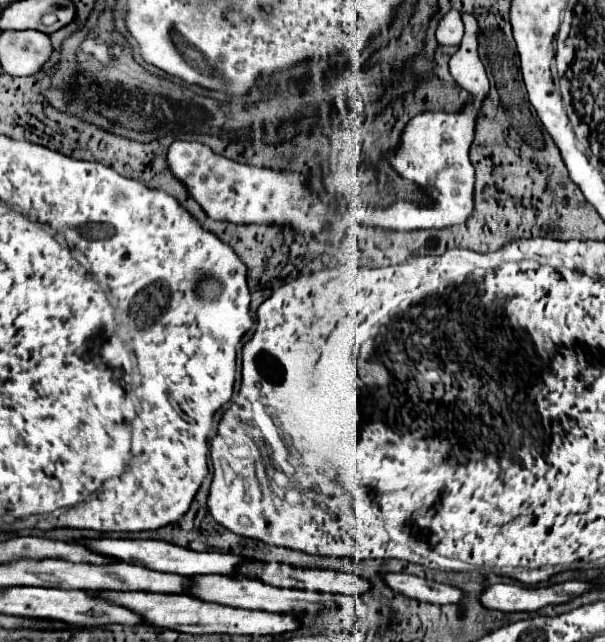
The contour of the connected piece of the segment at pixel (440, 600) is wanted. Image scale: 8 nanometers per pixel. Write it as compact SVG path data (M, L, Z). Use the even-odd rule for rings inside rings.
M382 574L382 580L394 590L410 598L418 598L424 602L436 602L436 604L448 604L448 602L460 602L462 592L454 586L440 584L440 582L430 582L418 576L410 574Z

